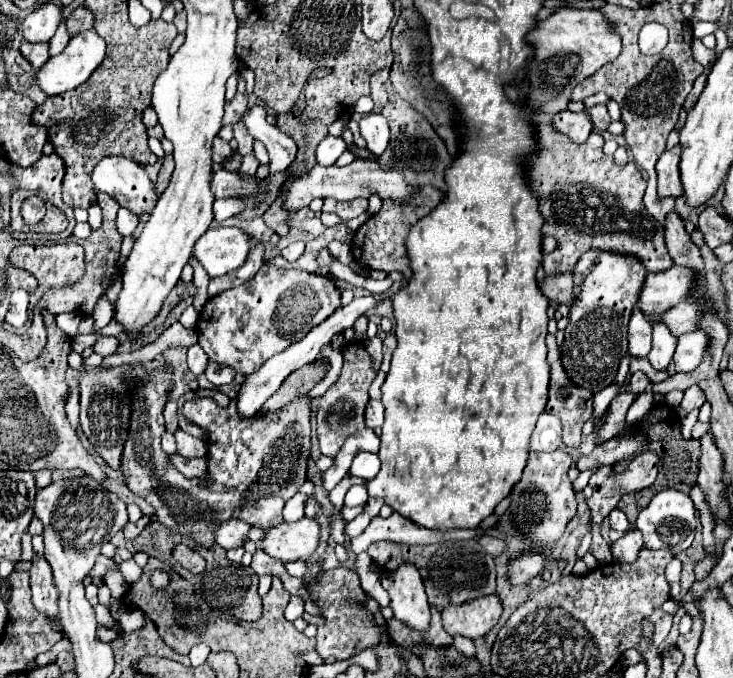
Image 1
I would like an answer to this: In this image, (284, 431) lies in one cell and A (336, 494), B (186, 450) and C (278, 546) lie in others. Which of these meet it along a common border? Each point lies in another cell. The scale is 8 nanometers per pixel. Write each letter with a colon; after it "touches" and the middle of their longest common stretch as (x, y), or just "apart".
A: apart
B: touches (206, 448)
C: touches (275, 526)

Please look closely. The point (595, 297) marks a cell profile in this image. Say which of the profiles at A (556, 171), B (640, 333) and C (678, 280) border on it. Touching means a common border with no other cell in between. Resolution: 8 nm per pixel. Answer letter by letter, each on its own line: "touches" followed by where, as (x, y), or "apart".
A: touches (629, 255)
B: touches (627, 331)
C: touches (640, 290)

